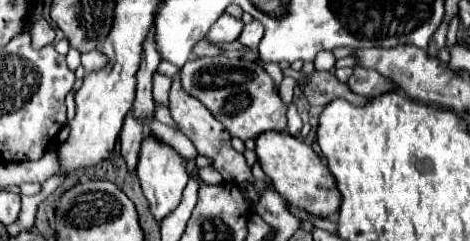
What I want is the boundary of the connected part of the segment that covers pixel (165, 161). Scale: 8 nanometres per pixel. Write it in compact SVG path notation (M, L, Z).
M150 134L150 136L144 138L140 158L138 158L138 166L136 166L136 174L138 174L140 186L144 190L144 196L150 202L152 216L158 222L178 206L178 202L182 198L182 190L184 190L184 186L190 178L188 172L186 172L184 158L178 154L178 150L174 150L170 144L162 142L156 134Z

